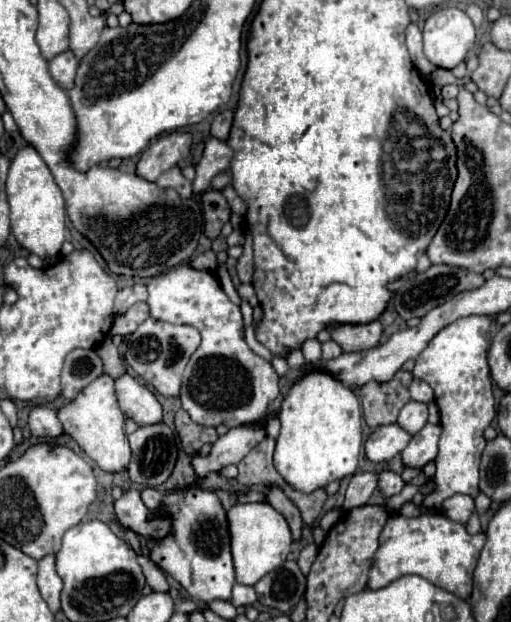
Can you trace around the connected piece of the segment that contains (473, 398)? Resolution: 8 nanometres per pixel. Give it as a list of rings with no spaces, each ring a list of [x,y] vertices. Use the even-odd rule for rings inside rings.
[[[489,316],[459,318],[453,324],[445,326],[415,358],[413,376],[425,380],[435,390],[435,402],[439,406],[443,428],[439,438],[439,454],[435,458],[435,492],[425,496],[421,512],[439,512],[443,500],[457,492],[469,496],[479,494],[479,460],[487,444],[483,432],[495,418],[495,400],[487,368],[489,328]]]

